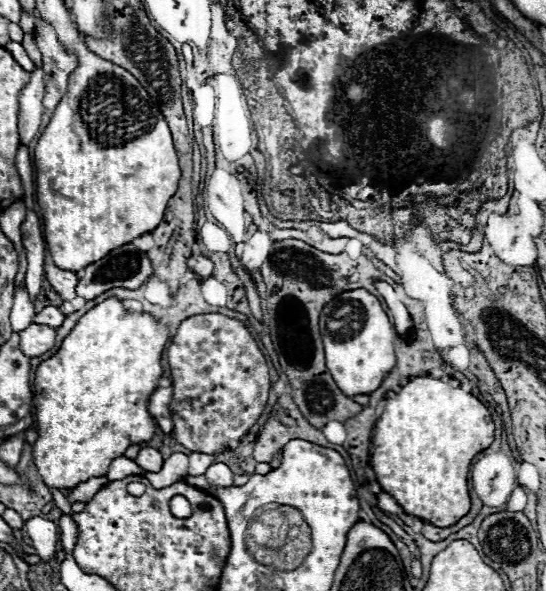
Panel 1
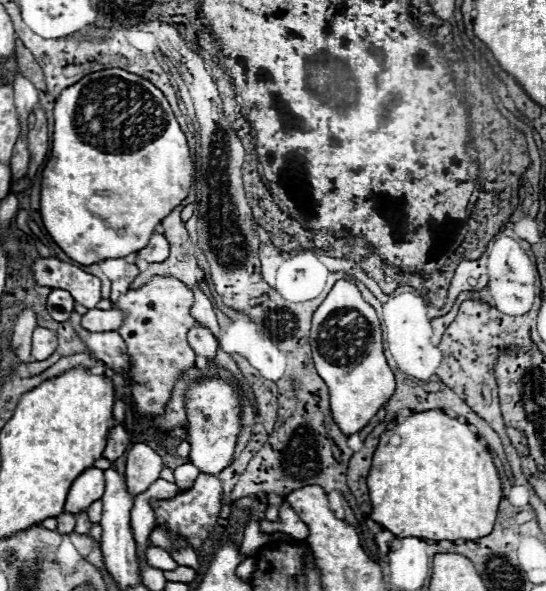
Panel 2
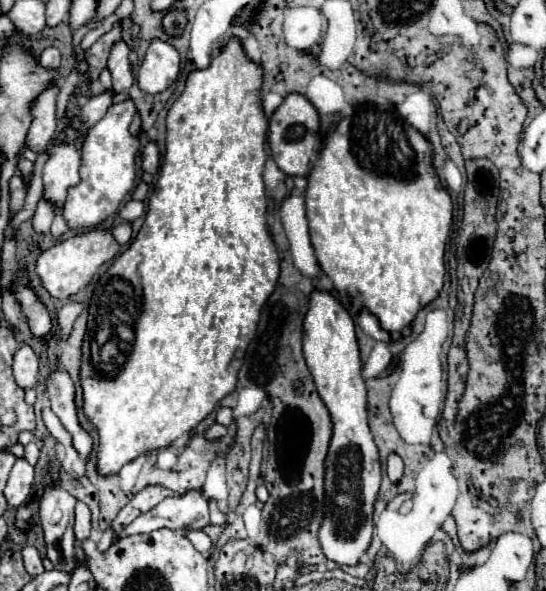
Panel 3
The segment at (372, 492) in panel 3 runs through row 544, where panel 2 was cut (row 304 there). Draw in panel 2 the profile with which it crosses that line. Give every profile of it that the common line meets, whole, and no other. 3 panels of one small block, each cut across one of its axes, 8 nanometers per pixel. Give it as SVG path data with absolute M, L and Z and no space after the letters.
M338 280L326 300L316 308L310 344L316 370L330 388L334 422L348 436L360 432L394 394L394 374L382 352L378 316L374 308L362 300L354 282Z

